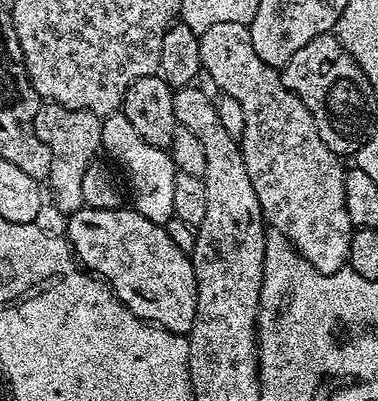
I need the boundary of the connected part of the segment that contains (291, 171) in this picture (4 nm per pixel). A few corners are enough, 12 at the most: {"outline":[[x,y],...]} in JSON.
{"outline":[[247,24],[200,35],[203,72],[244,109],[269,226],[320,273],[355,227],[343,160],[256,55]]}

